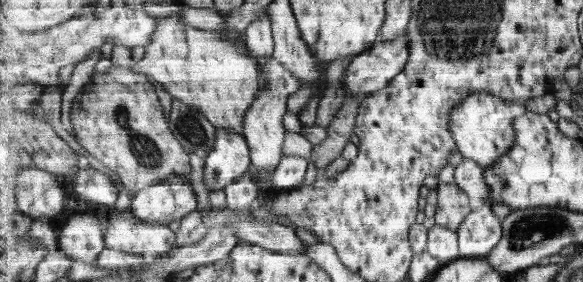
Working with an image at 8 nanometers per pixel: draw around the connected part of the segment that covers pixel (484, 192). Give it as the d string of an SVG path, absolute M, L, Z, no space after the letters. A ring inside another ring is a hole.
M462 158L455 167L454 179L454 183L469 195L472 211L480 209L484 204L492 203L490 186L484 182L484 168L476 161Z

